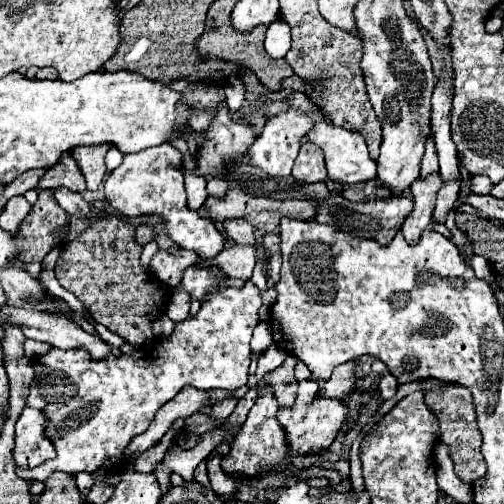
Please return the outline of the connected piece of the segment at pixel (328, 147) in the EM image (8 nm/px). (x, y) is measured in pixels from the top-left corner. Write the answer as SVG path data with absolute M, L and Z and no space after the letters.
M315 114L313 128L307 134L307 140L315 146L319 146L325 154L325 166L327 166L327 178L343 184L359 184L369 182L377 177L376 161L369 158L369 152L365 148L363 136L355 131L346 130L336 126L329 126L325 116Z

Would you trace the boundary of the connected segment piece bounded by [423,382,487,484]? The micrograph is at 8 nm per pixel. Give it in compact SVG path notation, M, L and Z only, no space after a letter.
M441 382L439 390L429 388L429 390L423 390L423 394L425 394L427 408L439 420L439 440L449 446L449 456L455 464L455 474L465 484L473 484L487 472L487 466L485 466L483 454L481 454L481 432L475 422L475 408L473 408L471 392L459 384L443 384Z

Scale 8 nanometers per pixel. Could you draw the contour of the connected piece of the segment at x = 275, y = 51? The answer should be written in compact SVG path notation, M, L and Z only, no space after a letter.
M275 20L265 34L265 50L271 58L283 58L291 48L289 26L283 20Z

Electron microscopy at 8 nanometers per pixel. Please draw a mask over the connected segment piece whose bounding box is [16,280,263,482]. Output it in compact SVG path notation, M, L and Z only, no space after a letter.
M247 280L241 288L229 288L223 292L213 292L205 298L205 304L195 316L189 316L185 322L177 324L173 334L167 340L151 340L135 350L135 354L114 356L110 354L103 360L93 360L87 350L51 350L45 356L39 356L35 364L35 380L27 398L27 406L41 410L49 418L45 430L47 438L57 450L57 458L45 462L33 469L16 468L17 475L27 482L43 482L53 470L63 470L69 474L93 472L101 466L115 470L121 462L121 452L131 442L133 436L147 430L155 412L169 402L183 386L191 384L195 388L225 388L237 390L247 384L251 350L249 340L253 328L259 324L259 308L263 306L261 292Z

